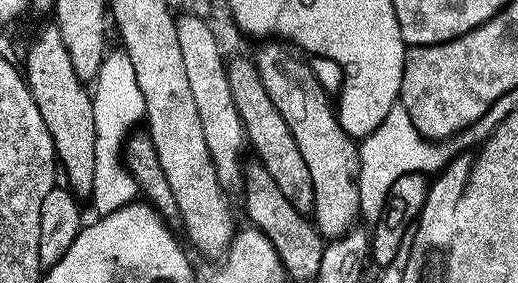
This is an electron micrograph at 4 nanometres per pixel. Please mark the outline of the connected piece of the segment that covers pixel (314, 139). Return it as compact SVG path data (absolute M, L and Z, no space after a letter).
M264 42L254 53L257 72L266 93L290 126L294 139L306 160L314 182L314 206L311 219L321 236L335 238L354 228L360 216L360 187L356 176L360 173L358 144L341 126L337 113L328 105L328 96L320 80L295 56L280 44Z

